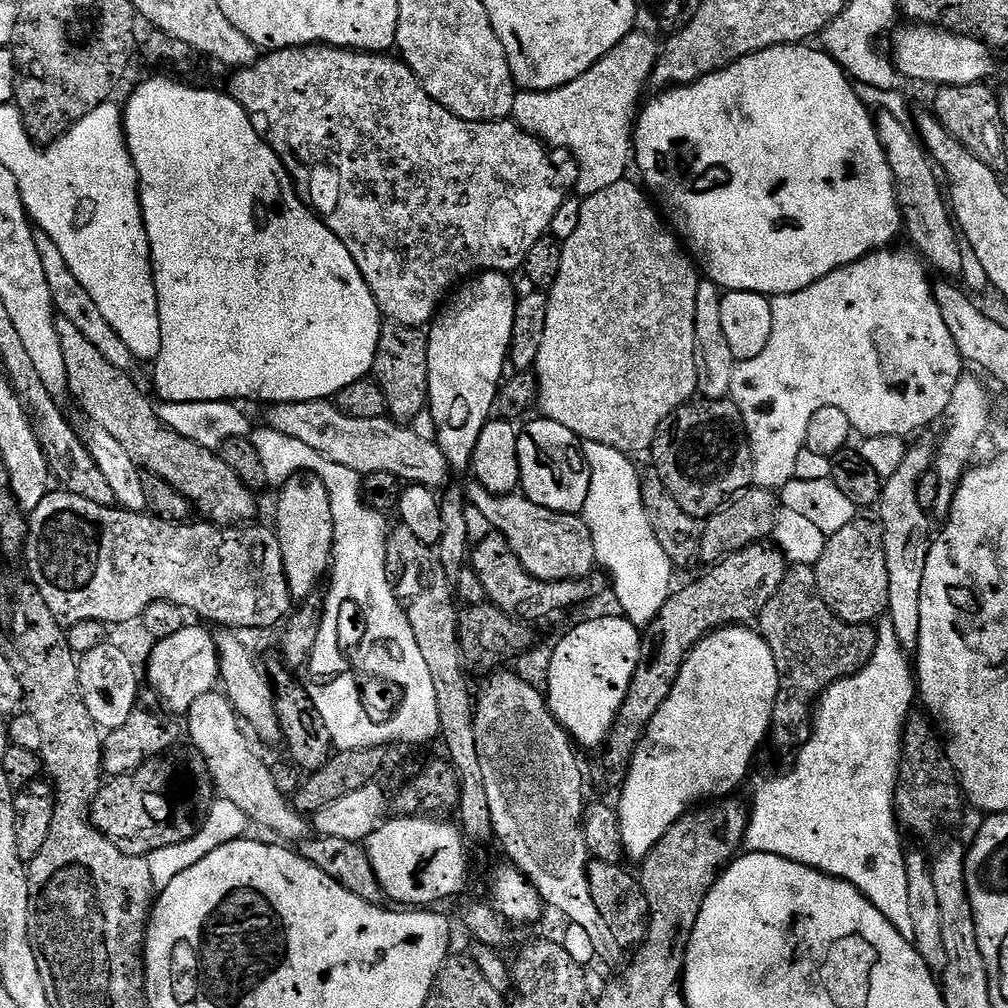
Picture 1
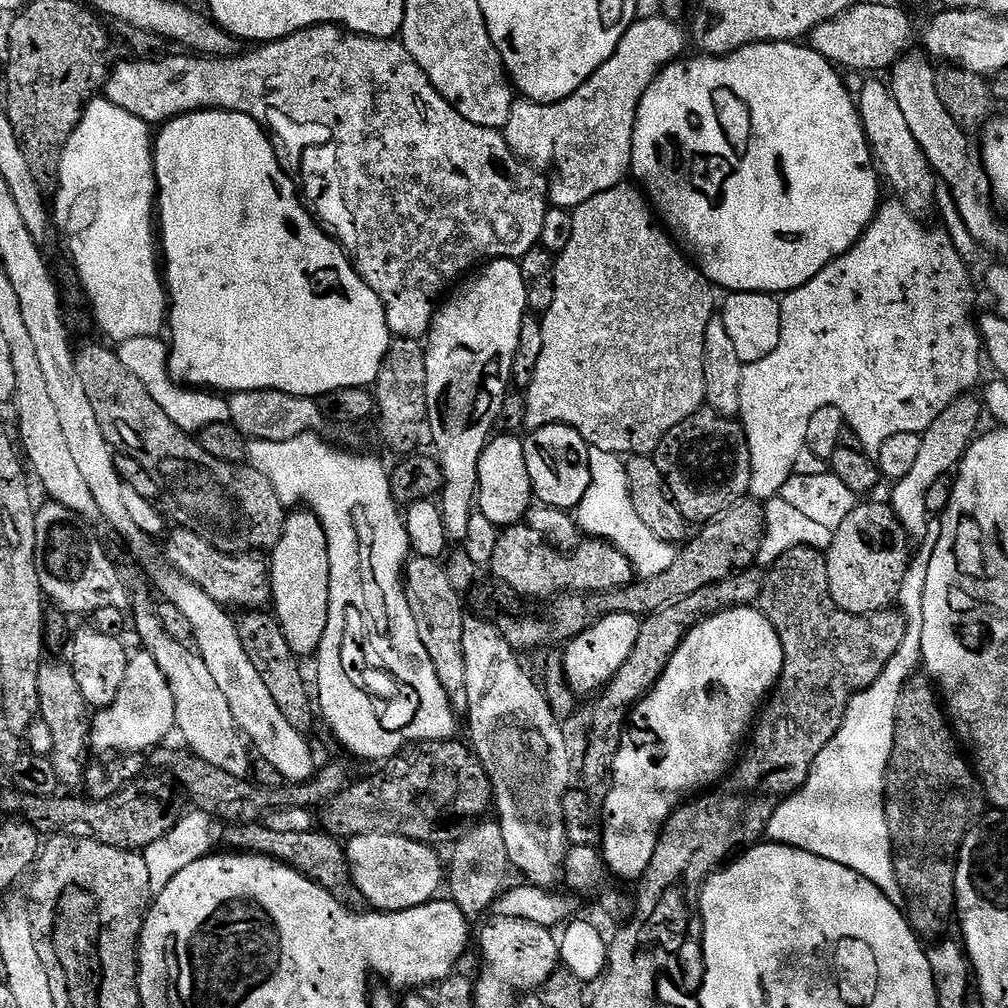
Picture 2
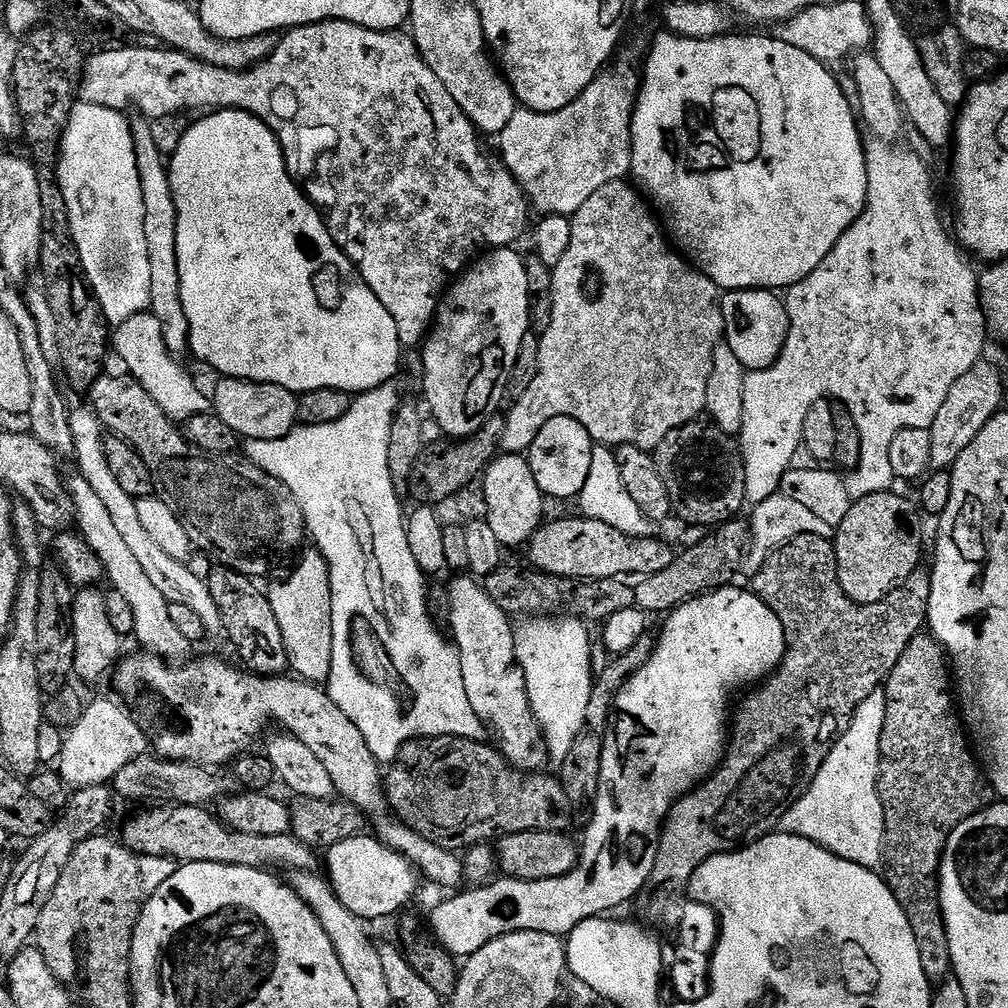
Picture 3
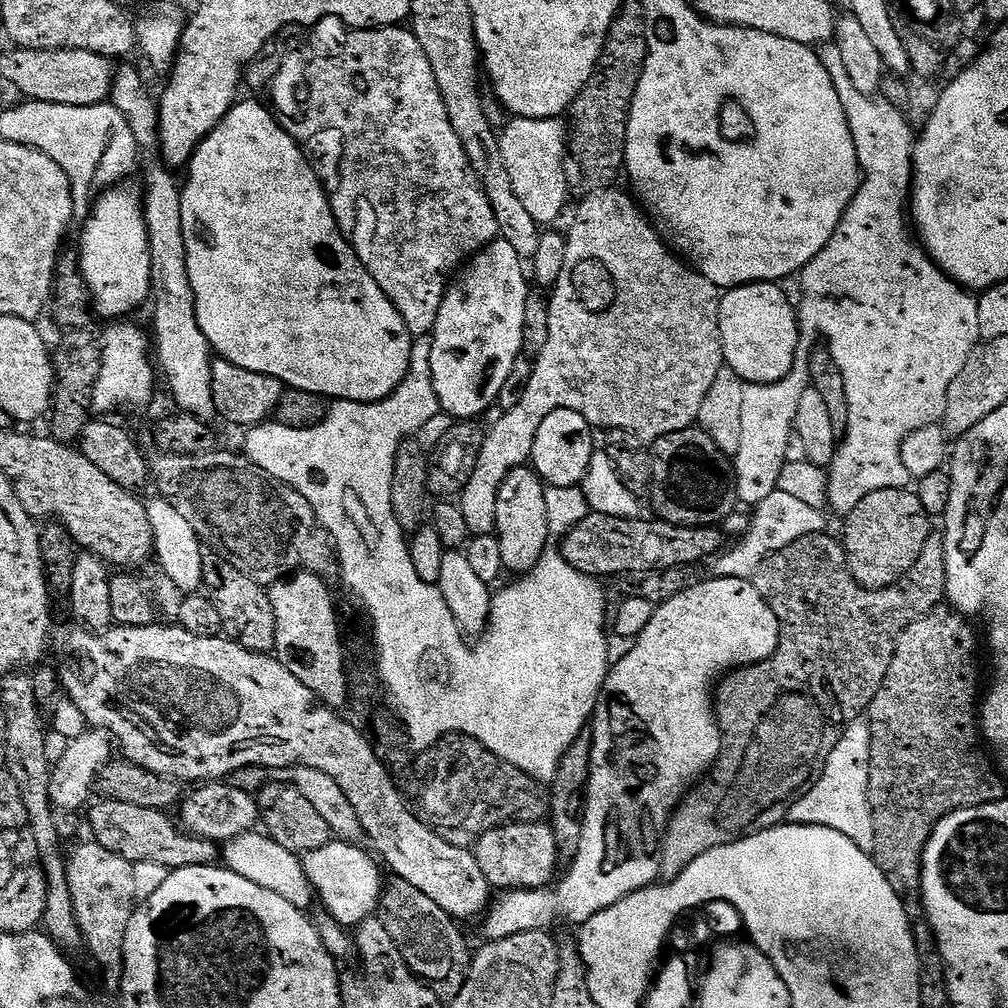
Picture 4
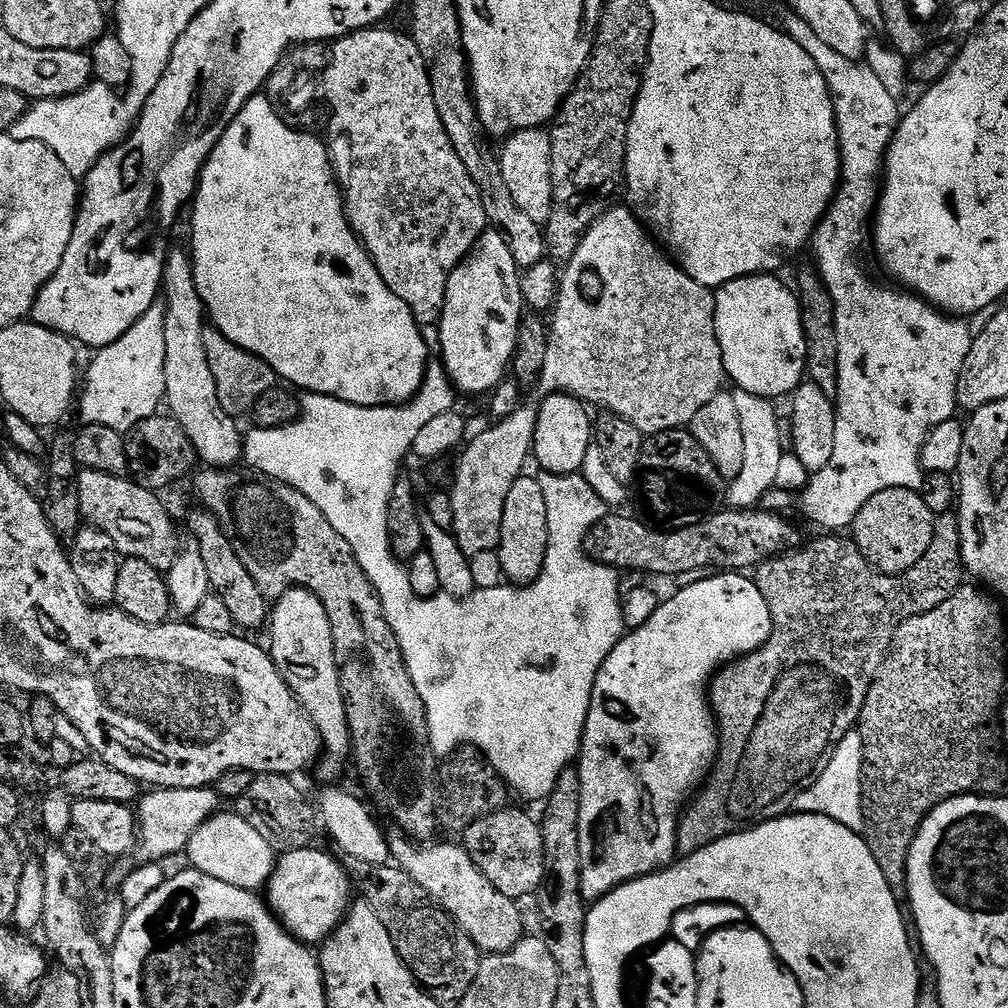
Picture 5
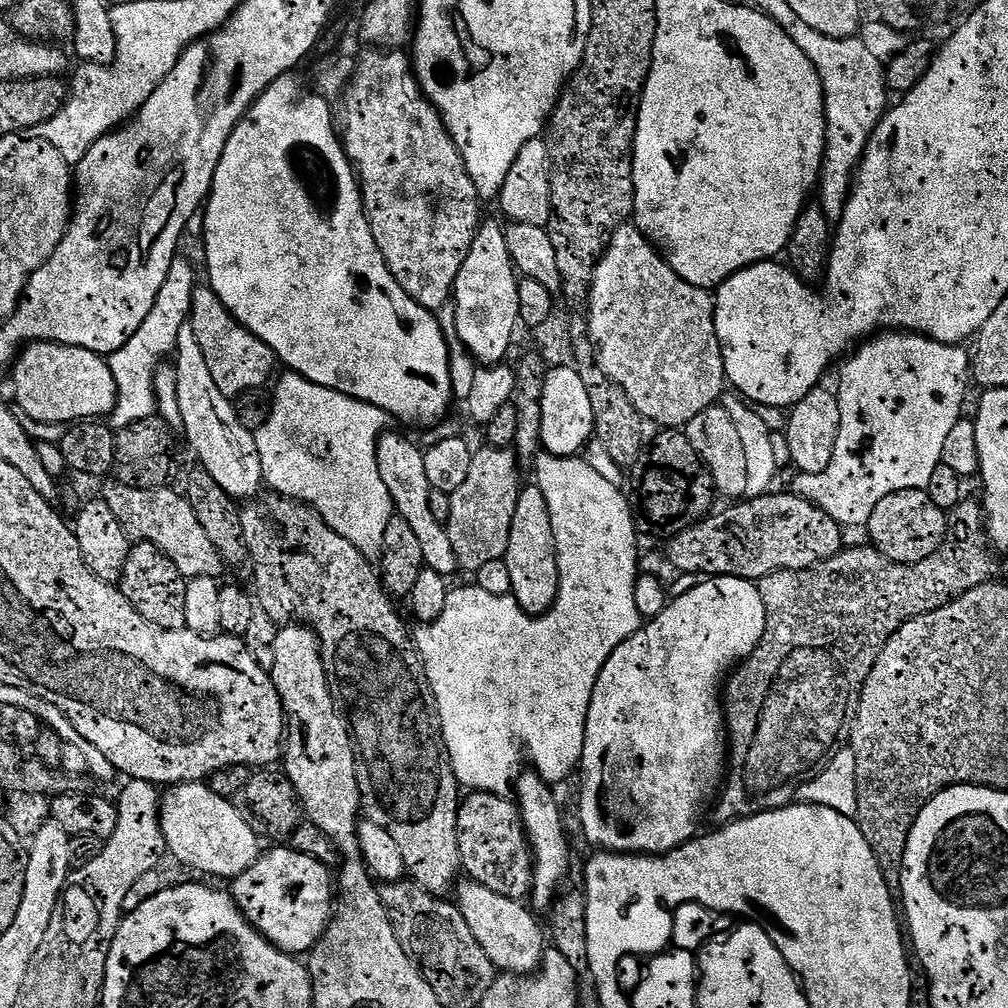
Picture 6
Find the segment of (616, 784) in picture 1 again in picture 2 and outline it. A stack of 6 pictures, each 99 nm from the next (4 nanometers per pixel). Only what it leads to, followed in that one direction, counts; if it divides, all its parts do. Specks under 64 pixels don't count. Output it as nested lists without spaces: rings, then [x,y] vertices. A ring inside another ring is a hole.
[[[753,566],[742,572],[734,573],[730,578],[706,590],[698,590],[690,594],[690,598],[682,598],[654,614],[640,620],[638,642],[634,642],[634,650],[630,650],[630,658],[622,662],[622,670],[610,678],[605,688],[601,688],[595,697],[596,705],[592,708],[592,721],[588,724],[588,745],[584,748],[584,784],[588,790],[592,788],[607,789],[612,783],[612,763],[618,754],[620,739],[624,737],[625,727],[632,715],[633,708],[639,700],[648,695],[650,689],[662,678],[674,650],[686,638],[688,630],[706,616],[723,612],[725,608],[743,608],[757,603],[764,589],[765,573]]]

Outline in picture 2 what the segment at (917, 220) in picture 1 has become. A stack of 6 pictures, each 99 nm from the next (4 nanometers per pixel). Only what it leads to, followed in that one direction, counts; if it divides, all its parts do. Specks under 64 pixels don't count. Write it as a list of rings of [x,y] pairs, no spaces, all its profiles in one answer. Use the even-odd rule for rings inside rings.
[[[868,78],[858,97],[858,107],[864,137],[868,140],[868,147],[872,149],[883,179],[892,183],[892,188],[896,191],[893,192],[895,199],[904,204],[908,212],[917,218],[924,218],[928,211],[932,212],[936,208],[936,173],[932,171],[930,162],[926,162],[926,154],[914,139],[898,102],[894,102],[891,87],[885,81],[883,84],[880,78]]]

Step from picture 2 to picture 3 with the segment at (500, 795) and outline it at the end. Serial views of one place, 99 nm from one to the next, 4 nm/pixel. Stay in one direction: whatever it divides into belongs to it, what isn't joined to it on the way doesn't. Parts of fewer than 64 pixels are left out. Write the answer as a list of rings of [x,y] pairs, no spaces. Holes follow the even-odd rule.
[[[460,574],[448,588],[448,622],[452,626],[451,639],[460,653],[462,666],[462,682],[466,686],[466,698],[470,698],[470,706],[474,706],[474,714],[496,735],[495,743],[499,751],[513,768],[525,773],[536,774],[546,761],[546,744],[542,739],[540,723],[532,713],[532,703],[528,691],[524,688],[524,674],[516,662],[516,634],[513,621],[507,612],[486,594],[483,583],[468,574]]]

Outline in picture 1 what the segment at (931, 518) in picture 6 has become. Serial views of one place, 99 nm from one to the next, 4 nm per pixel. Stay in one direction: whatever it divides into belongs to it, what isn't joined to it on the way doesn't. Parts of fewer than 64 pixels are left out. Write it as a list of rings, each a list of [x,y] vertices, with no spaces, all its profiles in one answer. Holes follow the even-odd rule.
[[[855,518],[837,533],[829,535],[822,558],[814,565],[816,589],[826,606],[847,624],[872,624],[888,610],[890,578],[886,570],[884,530],[875,519]]]

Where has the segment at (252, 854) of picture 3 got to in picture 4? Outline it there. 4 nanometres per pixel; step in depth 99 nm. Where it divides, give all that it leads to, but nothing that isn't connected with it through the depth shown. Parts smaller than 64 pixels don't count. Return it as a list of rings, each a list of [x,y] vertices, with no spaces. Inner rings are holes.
[[[103,798],[97,799],[97,804],[93,803],[91,807],[87,809],[86,812],[86,824],[92,827],[91,839],[97,844],[101,844],[106,850],[110,850],[114,854],[118,854],[122,858],[126,858],[132,863],[132,865],[138,862],[155,862],[158,866],[166,866],[170,870],[175,870],[178,868],[185,868],[186,866],[206,866],[207,864],[215,865],[218,860],[218,844],[215,840],[206,840],[202,836],[194,836],[190,832],[184,831],[183,827],[178,826],[175,819],[171,820],[171,815],[168,812],[159,812],[158,810],[145,810],[143,806],[130,806],[127,802],[114,802],[113,800],[106,800]]]

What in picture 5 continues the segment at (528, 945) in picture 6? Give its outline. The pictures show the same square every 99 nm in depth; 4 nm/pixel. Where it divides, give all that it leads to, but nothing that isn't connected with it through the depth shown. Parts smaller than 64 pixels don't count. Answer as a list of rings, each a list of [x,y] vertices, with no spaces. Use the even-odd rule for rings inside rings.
[[[399,830],[389,831],[387,837],[391,859],[451,916],[452,921],[476,943],[481,953],[508,952],[525,939],[521,905],[490,886],[490,878],[486,878],[486,874],[474,866],[470,854],[463,846],[456,845],[455,848],[452,844],[437,842],[421,846]]]

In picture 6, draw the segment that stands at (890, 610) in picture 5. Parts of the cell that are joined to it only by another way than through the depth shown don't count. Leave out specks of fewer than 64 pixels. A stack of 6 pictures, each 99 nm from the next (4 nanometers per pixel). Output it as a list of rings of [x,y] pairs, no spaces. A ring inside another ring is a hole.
[[[965,498],[948,512],[948,533],[942,546],[938,546],[938,550],[934,550],[934,554],[930,554],[930,558],[922,558],[922,562],[917,564],[899,564],[886,558],[871,546],[845,547],[834,558],[818,562],[806,570],[782,570],[769,576],[763,576],[758,582],[758,587],[762,594],[762,602],[766,606],[766,630],[762,634],[760,645],[752,651],[746,663],[737,667],[726,681],[726,735],[730,741],[730,775],[727,777],[726,787],[719,793],[718,803],[714,808],[714,812],[721,816],[721,821],[731,822],[745,816],[757,816],[763,812],[772,812],[776,808],[786,808],[793,803],[796,789],[802,787],[817,769],[827,764],[842,746],[851,741],[852,722],[862,694],[862,686],[866,682],[870,670],[874,670],[874,662],[878,658],[878,654],[882,654],[889,638],[899,630],[901,624],[905,624],[908,620],[938,610],[951,600],[957,600],[962,594],[974,590],[974,586],[987,584],[993,578],[999,577],[996,575],[1000,572],[1000,564],[996,559],[998,559],[997,553],[990,547],[986,531],[986,517],[981,501]]]

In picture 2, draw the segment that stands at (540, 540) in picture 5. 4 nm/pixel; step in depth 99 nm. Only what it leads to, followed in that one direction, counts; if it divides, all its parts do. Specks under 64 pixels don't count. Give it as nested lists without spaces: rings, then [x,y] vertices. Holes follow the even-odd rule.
[[[493,435],[482,450],[482,458],[478,462],[476,504],[478,511],[486,514],[486,518],[501,530],[521,523],[527,517],[534,504],[534,493],[530,470],[526,470],[524,442],[519,435]]]

